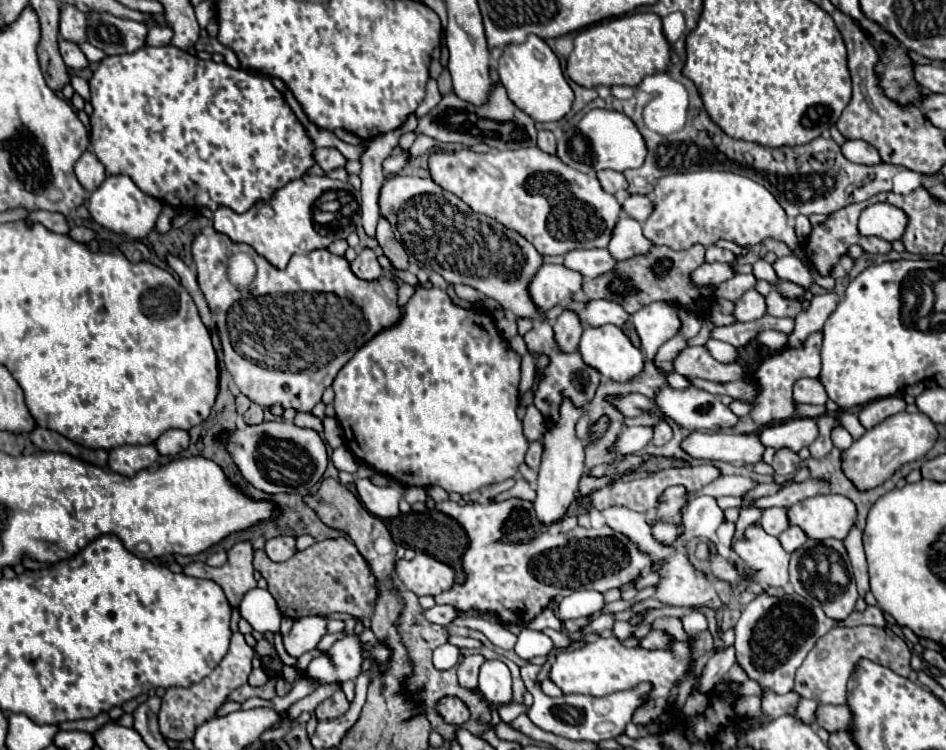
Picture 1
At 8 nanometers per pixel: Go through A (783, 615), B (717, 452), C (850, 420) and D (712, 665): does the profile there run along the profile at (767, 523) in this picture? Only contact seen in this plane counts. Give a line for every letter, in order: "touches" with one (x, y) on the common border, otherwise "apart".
A: apart
B: apart
C: apart
D: apart

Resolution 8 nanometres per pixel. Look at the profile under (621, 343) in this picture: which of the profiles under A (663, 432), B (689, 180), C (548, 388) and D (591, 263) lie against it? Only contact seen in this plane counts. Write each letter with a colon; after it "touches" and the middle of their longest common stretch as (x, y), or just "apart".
A: apart
B: apart
C: touches (589, 365)
D: apart

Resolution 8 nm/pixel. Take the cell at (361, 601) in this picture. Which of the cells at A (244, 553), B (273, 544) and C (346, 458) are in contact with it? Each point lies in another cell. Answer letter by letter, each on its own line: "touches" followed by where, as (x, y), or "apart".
A: touches (252, 561)
B: touches (278, 561)
C: apart

